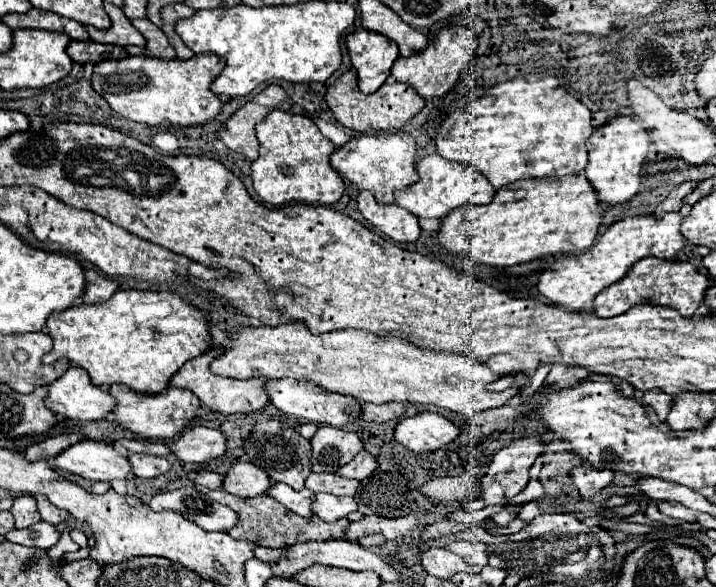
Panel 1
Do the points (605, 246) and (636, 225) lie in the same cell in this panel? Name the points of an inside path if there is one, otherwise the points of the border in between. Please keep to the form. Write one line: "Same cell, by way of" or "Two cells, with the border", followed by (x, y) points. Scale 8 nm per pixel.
Same cell, by way of (617, 229)

